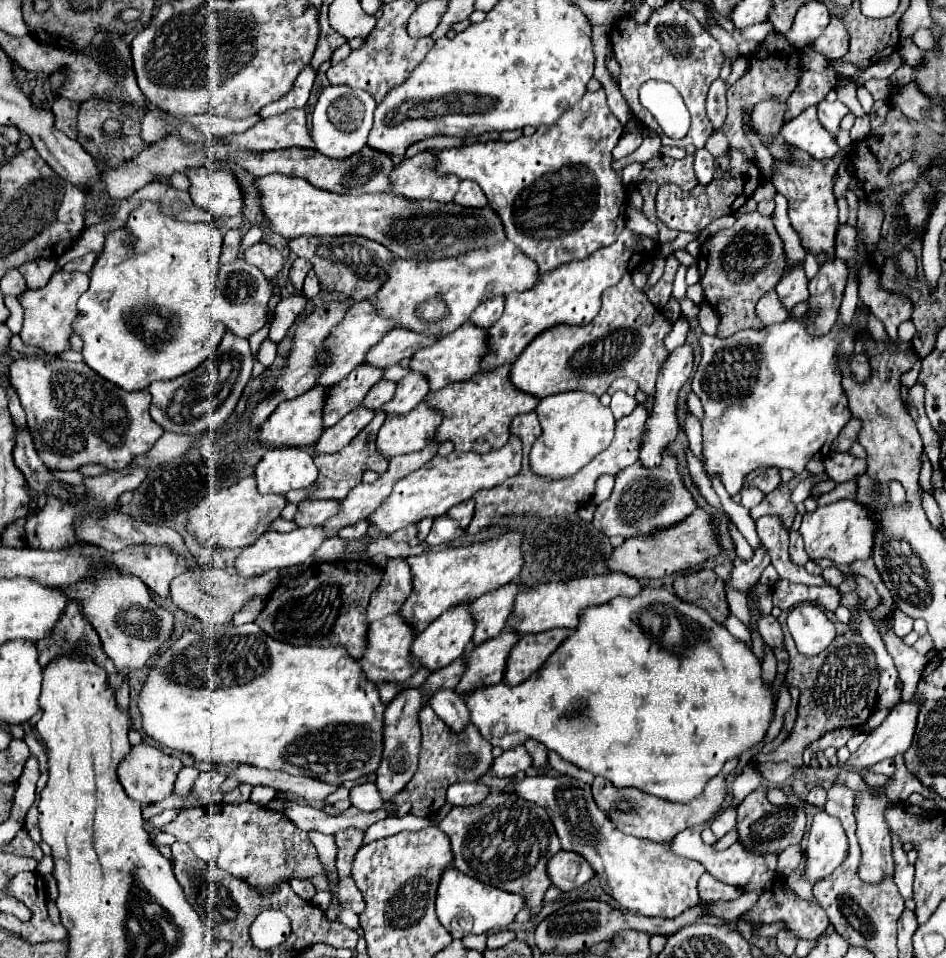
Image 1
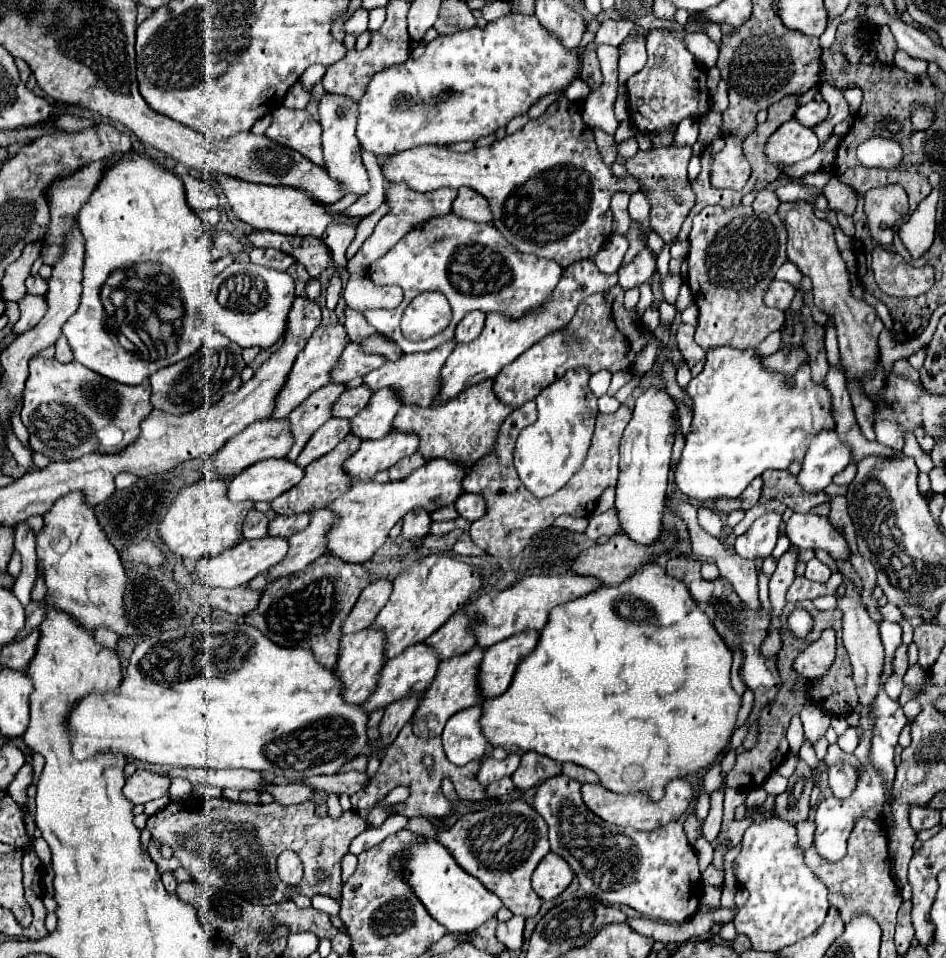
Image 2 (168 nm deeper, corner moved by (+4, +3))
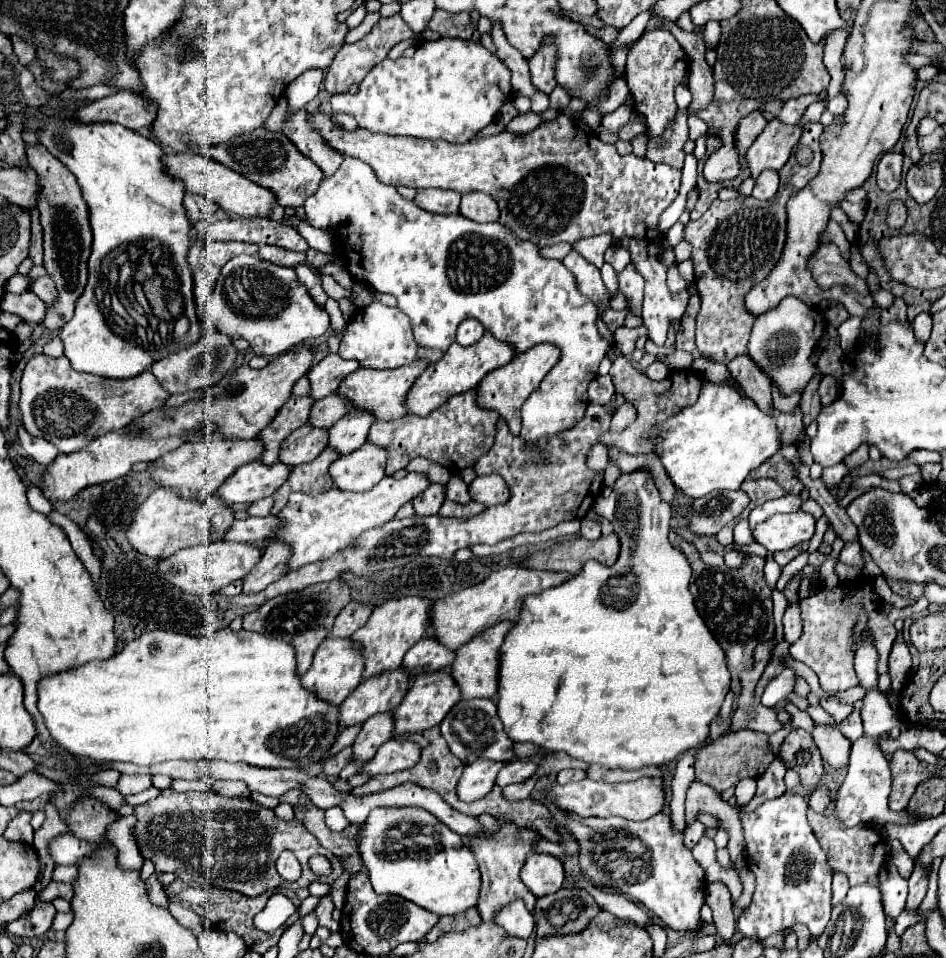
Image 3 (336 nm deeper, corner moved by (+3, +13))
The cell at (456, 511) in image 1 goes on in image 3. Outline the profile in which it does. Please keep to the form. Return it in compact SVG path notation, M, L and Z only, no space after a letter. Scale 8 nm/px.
M489 474L489 476L477 476L469 484L469 492L473 500L485 504L485 506L495 506L495 504L505 504L511 496L509 486L501 476Z

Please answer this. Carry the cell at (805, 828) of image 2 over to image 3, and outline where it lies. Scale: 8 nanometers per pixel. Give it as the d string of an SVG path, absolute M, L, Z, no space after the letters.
M817 784L817 786L813 788L811 798L809 798L809 808L813 808L815 812L823 812L829 802L831 802L831 798L829 798L829 788L827 788L825 784Z

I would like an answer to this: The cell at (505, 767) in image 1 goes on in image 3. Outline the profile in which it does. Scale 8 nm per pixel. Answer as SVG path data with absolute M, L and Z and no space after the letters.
M475 760L473 764L467 764L457 784L457 796L463 802L475 802L485 798L495 784L499 768L503 768L503 764L491 760Z

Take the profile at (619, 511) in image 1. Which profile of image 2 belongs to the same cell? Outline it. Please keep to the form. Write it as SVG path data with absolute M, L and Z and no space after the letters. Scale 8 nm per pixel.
M610 508L598 516L590 516L586 536L598 540L600 536L614 536L620 532L620 520L616 518L616 508Z

